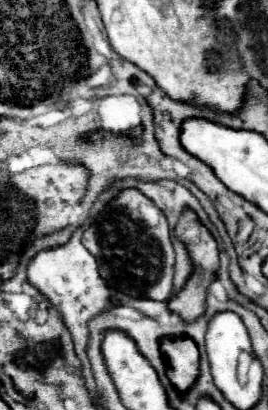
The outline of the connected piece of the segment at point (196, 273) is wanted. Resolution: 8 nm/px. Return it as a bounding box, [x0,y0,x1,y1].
[168,210,218,322]

